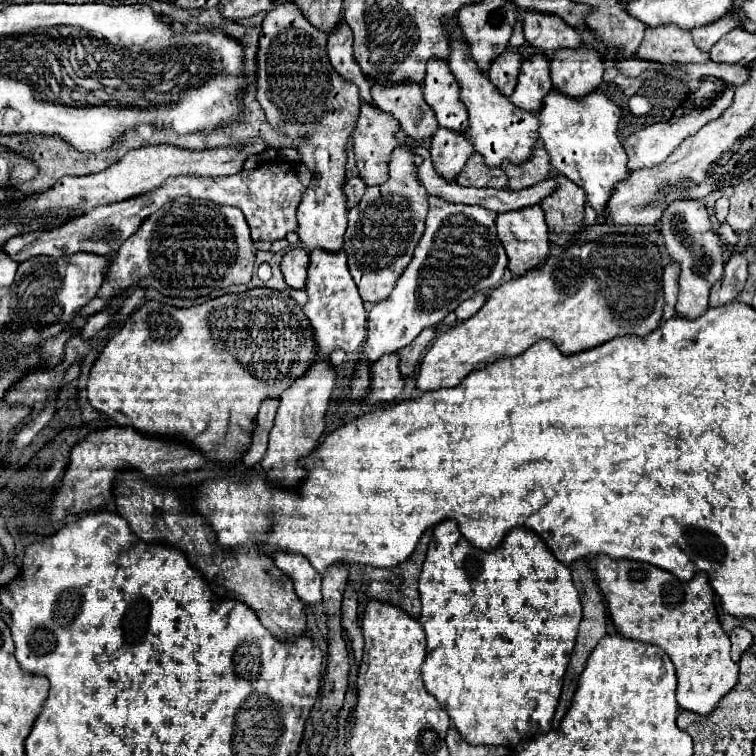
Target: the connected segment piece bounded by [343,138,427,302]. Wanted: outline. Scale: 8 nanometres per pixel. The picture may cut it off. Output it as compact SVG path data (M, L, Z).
M407 138L405 144L397 146L389 160L389 180L367 188L361 202L349 210L349 226L345 232L343 250L349 258L349 270L359 294L367 302L379 302L391 294L425 228L427 190L419 182L417 166L413 162L415 146L419 146L419 142L413 138Z

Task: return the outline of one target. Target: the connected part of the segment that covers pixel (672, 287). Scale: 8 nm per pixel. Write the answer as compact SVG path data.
M671 262L665 266L665 276L663 276L663 290L665 290L665 310L663 310L663 320L669 320L675 314L675 302L677 302L677 292L679 292L679 264Z

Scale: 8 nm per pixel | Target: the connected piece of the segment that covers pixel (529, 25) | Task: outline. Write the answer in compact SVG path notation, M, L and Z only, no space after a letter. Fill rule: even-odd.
M529 10L521 14L521 24L523 24L523 34L525 34L527 44L539 50L553 52L559 48L581 46L579 32L573 26L567 26L565 20L561 20L555 14Z

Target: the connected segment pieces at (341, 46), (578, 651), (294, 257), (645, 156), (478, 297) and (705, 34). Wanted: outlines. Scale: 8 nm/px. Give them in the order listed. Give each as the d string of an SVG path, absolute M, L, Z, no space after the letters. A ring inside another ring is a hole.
M341 18L337 28L331 32L329 36L329 44L327 44L327 50L329 50L329 60L333 64L333 68L341 74L341 76L347 76L351 82L357 84L359 88L359 94L365 102L371 102L371 94L369 94L369 82L367 78L363 76L355 56L353 56L353 32L351 28L345 24L345 20Z
M579 560L575 564L571 564L571 572L573 572L573 584L581 596L581 604L583 604L583 620L581 620L581 626L579 626L579 634L577 634L577 644L575 644L575 650L571 654L571 662L569 662L569 668L565 672L565 682L563 682L563 692L561 692L561 698L559 698L559 704L557 704L557 710L555 710L555 722L561 722L561 718L565 716L569 704L571 704L571 698L577 690L577 678L581 674L581 670L585 668L585 662L589 658L589 654L593 652L593 648L597 646L597 642L605 636L605 624L607 624L607 610L605 610L605 604L603 604L603 598L599 594L599 588L595 584L595 576L593 572L589 570L589 566Z
M293 248L283 256L281 272L289 288L303 288L307 280L307 264L309 264L309 254L303 248Z
M727 86L725 92L709 106L709 108L693 108L691 114L683 114L681 118L677 118L677 122L665 122L665 124L653 124L645 130L639 130L635 134L631 134L625 142L625 152L627 152L627 168L629 172L633 170L641 170L641 168L651 168L651 166L657 166L659 162L663 162L681 142L683 138L687 138L689 134L695 134L703 124L711 122L715 116L719 116L725 108L729 108L731 104L731 96L735 92L735 86Z
M475 294L473 298L469 298L469 300L461 302L461 304L457 306L457 310L455 310L457 320L459 320L459 322L463 322L463 320L471 318L471 316L473 316L481 306L483 306L483 302L485 302L485 296L483 296L483 294Z
M725 16L723 20L717 20L715 24L707 24L707 28L695 28L691 30L691 36L693 36L693 42L709 52L711 44L715 44L723 34L727 34L729 30L740 26L739 17Z

